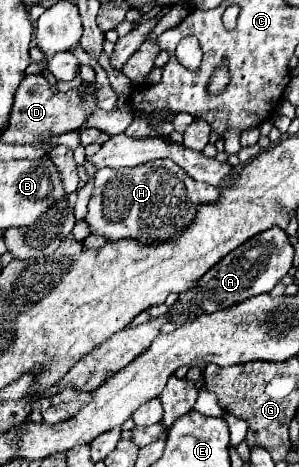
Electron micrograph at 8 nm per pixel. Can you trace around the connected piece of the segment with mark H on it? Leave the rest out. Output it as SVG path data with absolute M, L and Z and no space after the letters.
M156 159L136 167L122 169L98 169L94 175L94 191L88 203L86 221L92 233L106 235L110 241L128 237L142 241L144 245L166 241L176 235L196 215L198 203L212 203L218 197L218 189L204 185L188 177L172 159Z

